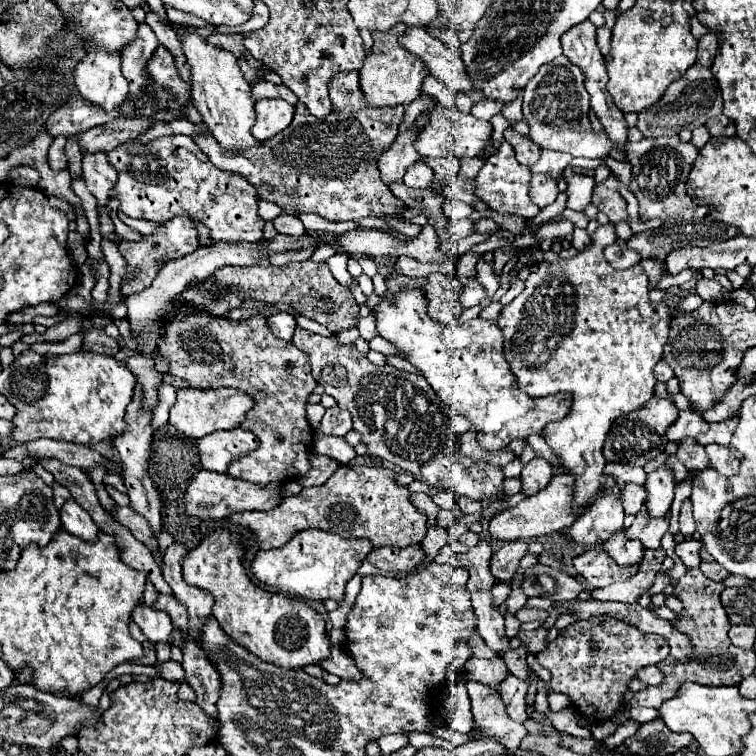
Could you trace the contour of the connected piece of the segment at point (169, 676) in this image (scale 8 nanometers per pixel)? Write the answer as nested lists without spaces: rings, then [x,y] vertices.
[[[155,662],[155,668],[159,670],[159,674],[165,680],[177,680],[177,682],[185,682],[185,674],[183,674],[183,666],[179,662]]]

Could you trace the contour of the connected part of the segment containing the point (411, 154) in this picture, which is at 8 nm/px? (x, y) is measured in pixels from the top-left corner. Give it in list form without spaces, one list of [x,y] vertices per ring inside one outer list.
[[[419,114],[417,120],[411,124],[411,128],[399,132],[395,144],[387,152],[381,154],[379,170],[381,170],[381,178],[385,184],[401,180],[405,170],[419,160],[419,154],[413,142],[415,142],[415,134],[419,134],[419,130],[425,124],[427,124],[427,114]]]

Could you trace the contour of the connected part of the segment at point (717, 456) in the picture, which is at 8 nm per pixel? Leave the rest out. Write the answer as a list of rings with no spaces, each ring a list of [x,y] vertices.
[[[709,444],[705,446],[707,456],[711,458],[711,468],[715,468],[723,476],[735,476],[739,472],[739,458],[731,454],[729,448],[719,446],[719,444]]]

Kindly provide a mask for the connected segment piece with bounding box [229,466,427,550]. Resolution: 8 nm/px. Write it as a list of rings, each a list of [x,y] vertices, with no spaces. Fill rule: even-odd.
[[[339,466],[335,470],[335,474],[323,486],[303,488],[297,496],[285,498],[273,510],[267,510],[267,512],[243,512],[243,514],[239,512],[239,514],[231,514],[229,520],[235,522],[235,524],[247,526],[257,536],[257,542],[259,542],[259,546],[263,550],[281,548],[281,546],[287,544],[287,540],[291,540],[291,536],[295,536],[297,532],[303,532],[307,528],[319,528],[319,530],[335,532],[335,534],[339,534],[343,538],[367,538],[367,540],[373,542],[375,548],[381,548],[381,546],[407,548],[407,546],[421,544],[425,534],[427,534],[427,516],[421,514],[413,506],[409,496],[411,496],[411,492],[407,490],[407,486],[399,486],[397,484],[397,472],[393,472],[393,470],[369,468],[369,466]]]

